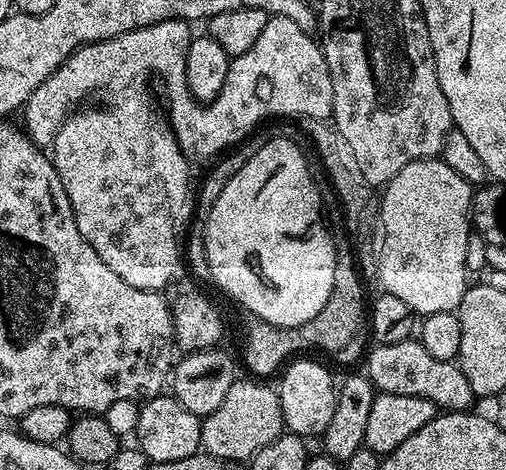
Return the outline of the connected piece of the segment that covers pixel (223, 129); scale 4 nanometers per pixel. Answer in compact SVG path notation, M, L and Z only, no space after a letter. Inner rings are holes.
M269 17L266 27L262 27L262 35L254 39L254 47L242 55L231 58L226 75L226 84L222 91L212 101L196 101L194 95L186 87L186 51L188 42L192 40L194 33L190 31L187 21L163 21L154 23L144 28L135 29L132 32L120 33L110 40L96 41L94 44L84 45L76 49L31 93L30 99L22 107L25 133L33 142L41 147L49 146L65 118L75 110L84 97L94 91L104 89L120 89L142 77L156 75L164 91L164 101L168 104L166 109L167 124L172 127L172 134L176 137L178 147L189 159L195 157L212 157L223 154L233 147L241 144L245 139L253 136L255 127L259 121L267 117L319 117L331 118L332 100L334 99L334 87L332 76L328 70L328 64L324 58L324 51L320 48L317 38L313 34L302 31L302 27L294 24L294 19L282 19L281 17Z

